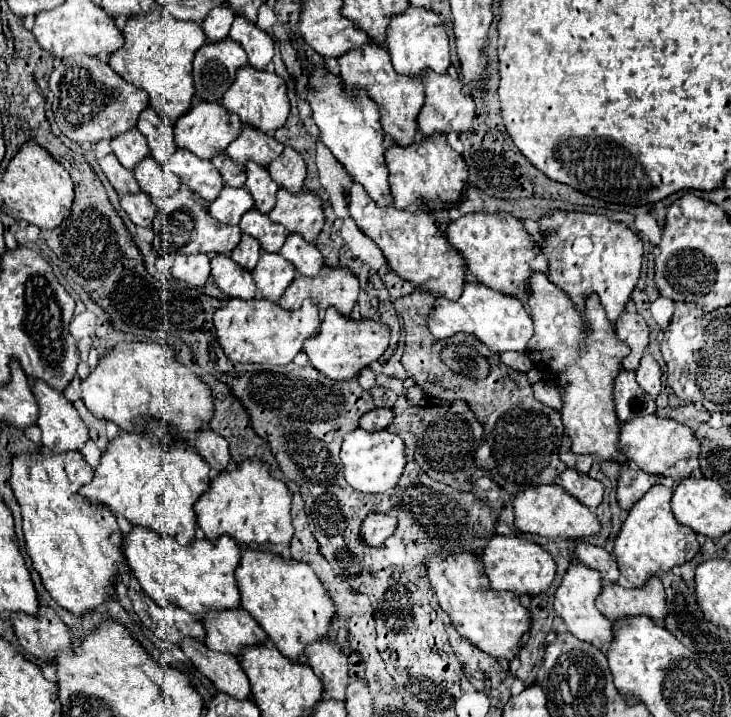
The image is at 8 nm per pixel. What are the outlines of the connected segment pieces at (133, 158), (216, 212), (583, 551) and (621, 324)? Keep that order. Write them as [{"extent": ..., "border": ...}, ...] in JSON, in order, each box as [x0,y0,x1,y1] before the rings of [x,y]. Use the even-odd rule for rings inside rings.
[{"extent":[111,128,149,170],"border":[[[137,128],[113,138],[111,140],[111,148],[113,148],[113,154],[117,156],[117,160],[127,170],[133,170],[135,164],[139,164],[143,158],[149,156],[147,140],[141,136],[141,132]]]},{"extent":[209,186,253,224],"border":[[[225,186],[217,200],[209,206],[209,214],[223,222],[223,224],[239,224],[243,212],[249,212],[253,208],[253,198],[245,188],[231,188]]]},{"extent":[575,542,619,582],"border":[[[579,542],[575,554],[577,554],[577,560],[583,562],[587,568],[595,568],[601,574],[601,580],[605,582],[619,580],[617,562],[611,558],[611,554],[605,548],[595,546],[591,542]]]},{"extent":[615,312,649,372],"border":[[[625,312],[619,318],[619,322],[615,324],[615,332],[617,332],[619,340],[623,340],[631,346],[631,356],[627,356],[623,360],[623,368],[635,372],[635,368],[639,368],[641,356],[645,354],[645,350],[649,346],[649,328],[639,314]]]}]

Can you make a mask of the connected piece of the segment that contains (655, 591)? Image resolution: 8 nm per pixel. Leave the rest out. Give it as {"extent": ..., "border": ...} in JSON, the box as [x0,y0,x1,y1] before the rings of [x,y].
{"extent":[597,578,667,624],"border":[[[649,578],[643,588],[621,588],[617,584],[605,584],[597,598],[597,608],[611,624],[631,616],[647,616],[651,620],[663,620],[667,616],[665,590],[659,578]]]}

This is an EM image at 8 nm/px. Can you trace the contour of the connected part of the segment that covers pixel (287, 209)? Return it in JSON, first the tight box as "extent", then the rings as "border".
{"extent":[269,190,325,242],"border":[[[287,190],[277,192],[277,204],[269,218],[275,224],[283,224],[289,234],[299,234],[307,242],[315,242],[325,222],[321,200],[317,196],[311,192],[289,194]]]}

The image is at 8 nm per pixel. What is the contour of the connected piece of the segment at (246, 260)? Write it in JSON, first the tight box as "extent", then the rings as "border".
{"extent":[231,234,261,272],"border":[[[245,234],[241,238],[241,244],[231,252],[231,260],[235,264],[239,264],[247,272],[251,272],[255,268],[259,256],[261,256],[259,242],[255,238],[251,238],[251,236],[245,236]]]}

